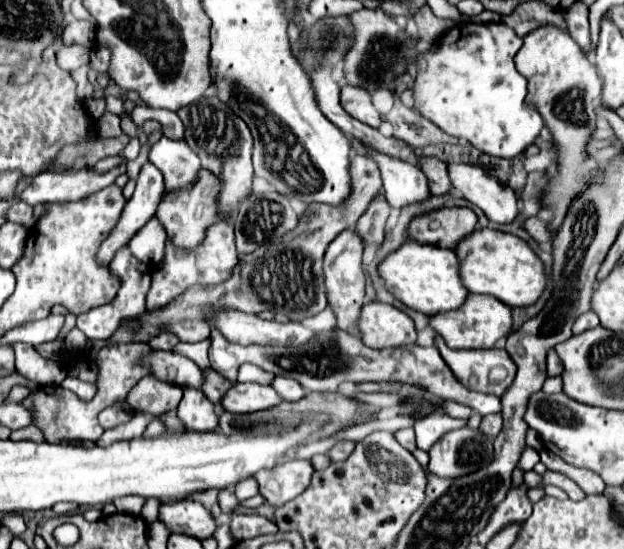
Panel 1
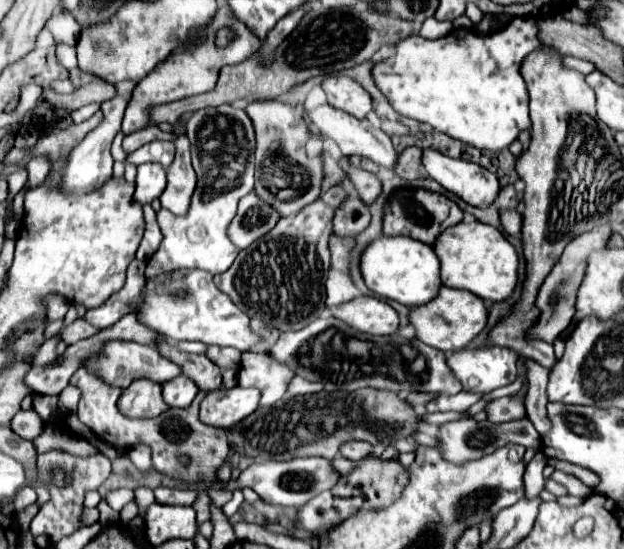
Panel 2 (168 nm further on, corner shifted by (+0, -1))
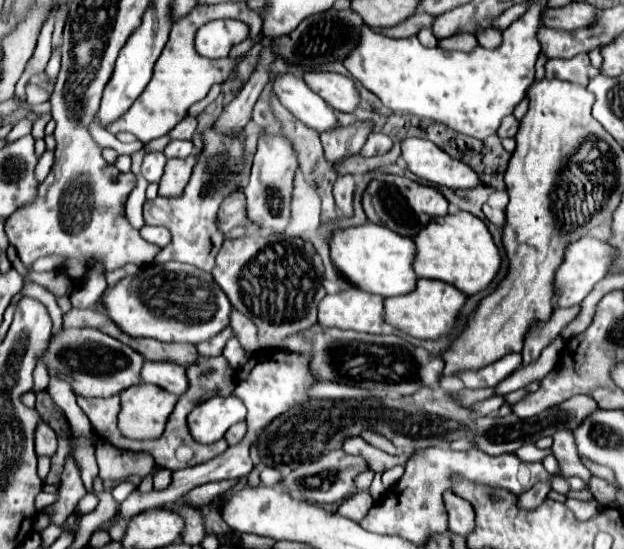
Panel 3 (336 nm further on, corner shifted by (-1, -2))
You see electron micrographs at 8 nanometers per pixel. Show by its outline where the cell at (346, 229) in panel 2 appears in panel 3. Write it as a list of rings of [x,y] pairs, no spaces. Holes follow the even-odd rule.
[[[346,174],[346,176],[338,176],[334,182],[334,200],[336,200],[336,208],[344,214],[350,216],[352,214],[352,194],[354,194],[354,176]]]

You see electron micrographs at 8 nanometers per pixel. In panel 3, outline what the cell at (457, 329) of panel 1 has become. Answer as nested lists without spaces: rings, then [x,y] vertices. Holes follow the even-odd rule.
[[[418,278],[416,290],[412,290],[412,294],[402,294],[402,296],[384,300],[384,322],[406,332],[408,336],[422,338],[422,340],[434,340],[434,338],[448,334],[454,328],[454,320],[464,300],[466,296],[450,284],[444,284],[440,280]]]

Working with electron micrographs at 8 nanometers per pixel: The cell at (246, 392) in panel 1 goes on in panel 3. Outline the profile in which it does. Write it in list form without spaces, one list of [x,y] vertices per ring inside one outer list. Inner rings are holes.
[[[210,398],[188,414],[188,428],[192,430],[192,438],[196,438],[196,442],[212,444],[224,438],[226,430],[244,418],[246,406],[240,398]]]

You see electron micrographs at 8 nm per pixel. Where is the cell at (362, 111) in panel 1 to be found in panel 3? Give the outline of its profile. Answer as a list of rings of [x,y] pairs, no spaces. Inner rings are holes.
[[[306,72],[304,82],[310,90],[320,94],[324,102],[328,102],[334,110],[352,112],[360,102],[358,90],[354,88],[352,78],[348,76],[334,72]]]

